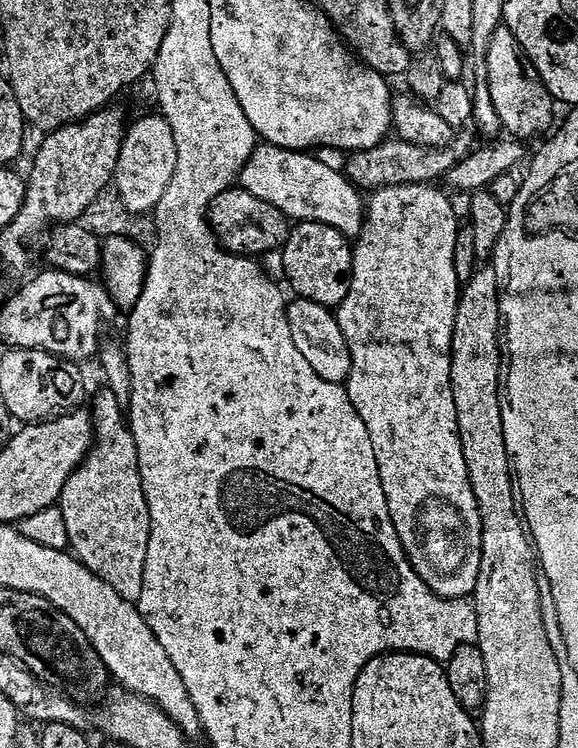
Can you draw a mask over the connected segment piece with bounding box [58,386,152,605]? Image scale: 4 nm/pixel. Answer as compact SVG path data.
M101 387L90 405L94 439L83 462L62 486L58 507L66 522L70 551L93 574L102 578L126 602L139 605L146 550L150 546L150 514L142 490L138 450L126 419L121 397Z

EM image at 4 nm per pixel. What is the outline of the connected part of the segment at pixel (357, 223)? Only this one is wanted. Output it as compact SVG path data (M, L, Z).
M275 146L272 150L272 200L267 203L281 210L289 221L322 223L354 240L364 222L363 197L343 171L337 171L314 156L317 155Z

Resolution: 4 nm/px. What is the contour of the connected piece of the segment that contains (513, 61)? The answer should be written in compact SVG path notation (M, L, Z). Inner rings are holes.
M504 24L493 32L488 54L486 54L486 67L492 104L498 113L498 118L501 119L503 129L523 142L531 142L530 140L535 136L547 137L557 123L557 105L546 86L543 85L538 70L528 60L519 42Z

